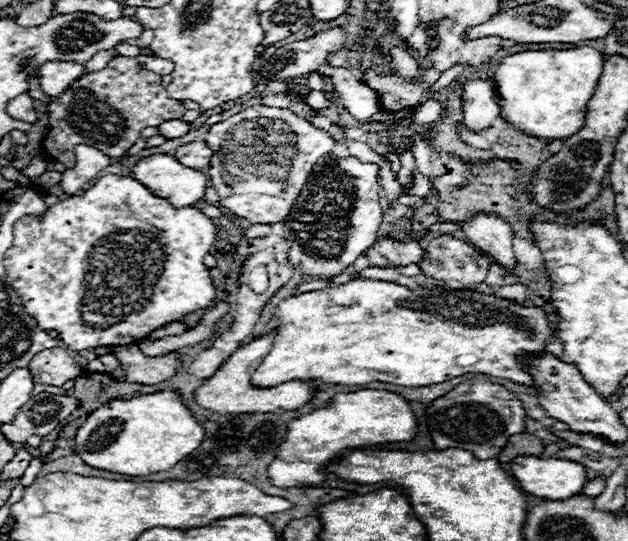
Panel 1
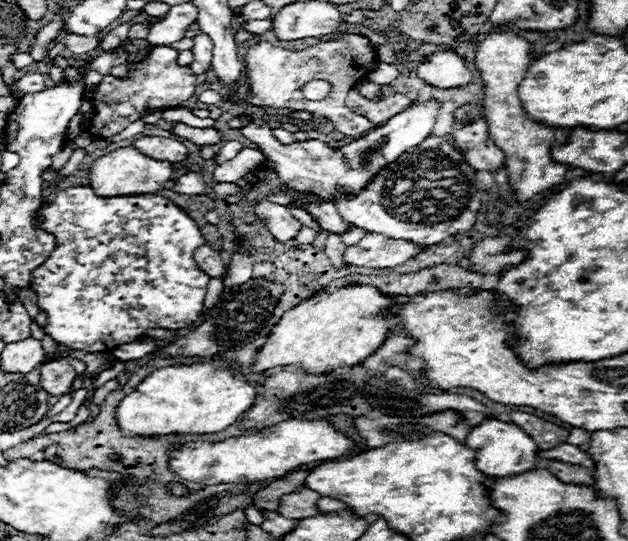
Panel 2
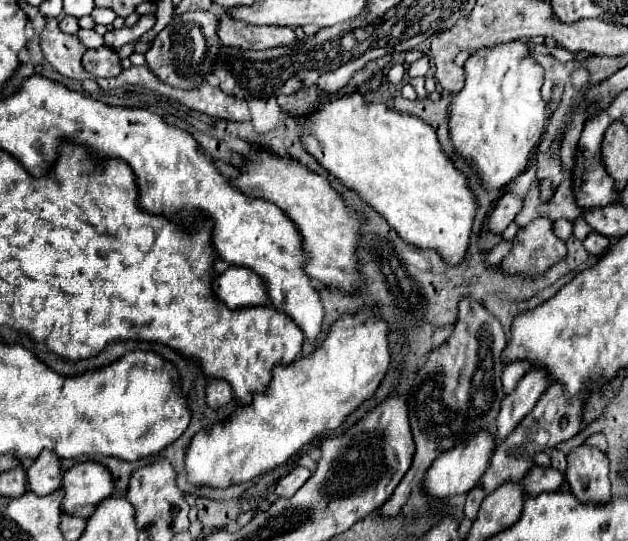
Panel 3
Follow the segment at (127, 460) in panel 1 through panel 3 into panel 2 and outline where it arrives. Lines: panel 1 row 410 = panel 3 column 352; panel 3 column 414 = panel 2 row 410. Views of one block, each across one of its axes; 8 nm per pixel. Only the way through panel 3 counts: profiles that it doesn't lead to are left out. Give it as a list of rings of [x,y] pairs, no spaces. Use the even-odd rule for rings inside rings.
[[[220,360],[204,364],[178,364],[148,374],[118,406],[118,426],[126,436],[156,434],[212,434],[232,426],[256,400],[256,388],[236,376]]]

